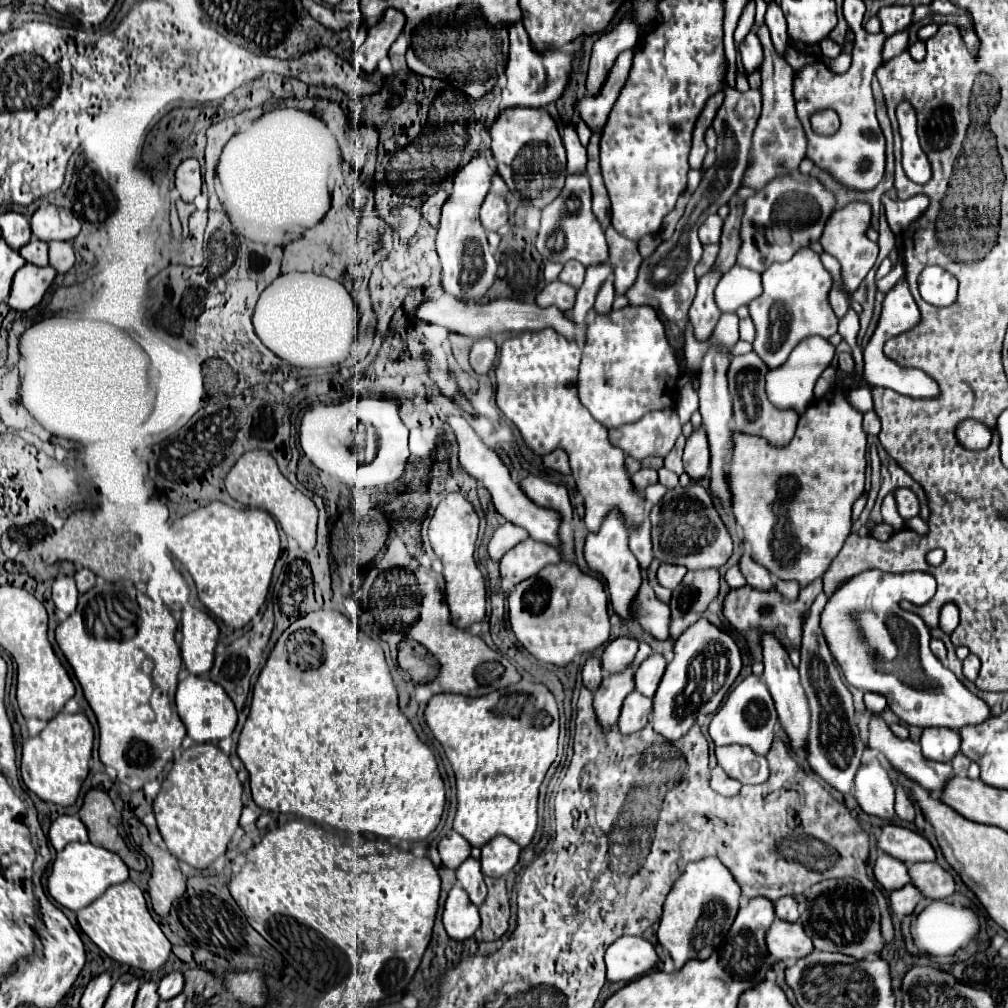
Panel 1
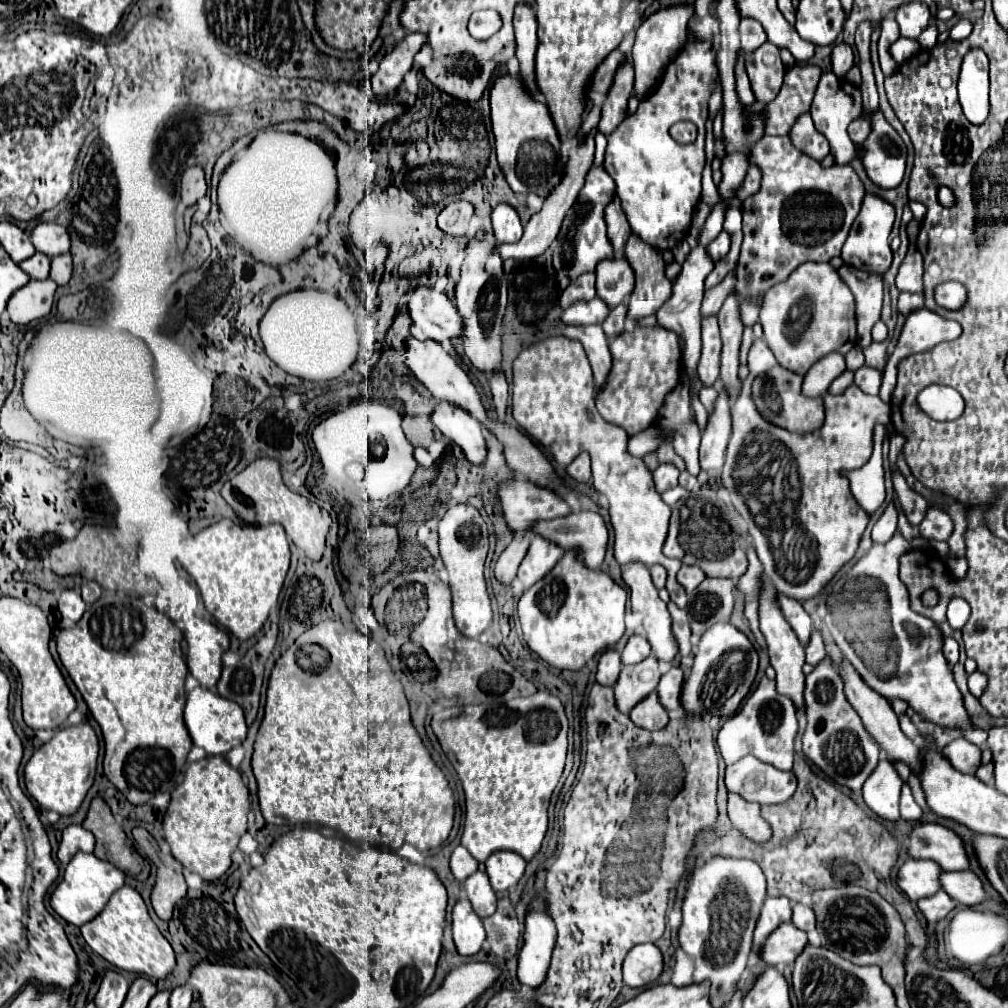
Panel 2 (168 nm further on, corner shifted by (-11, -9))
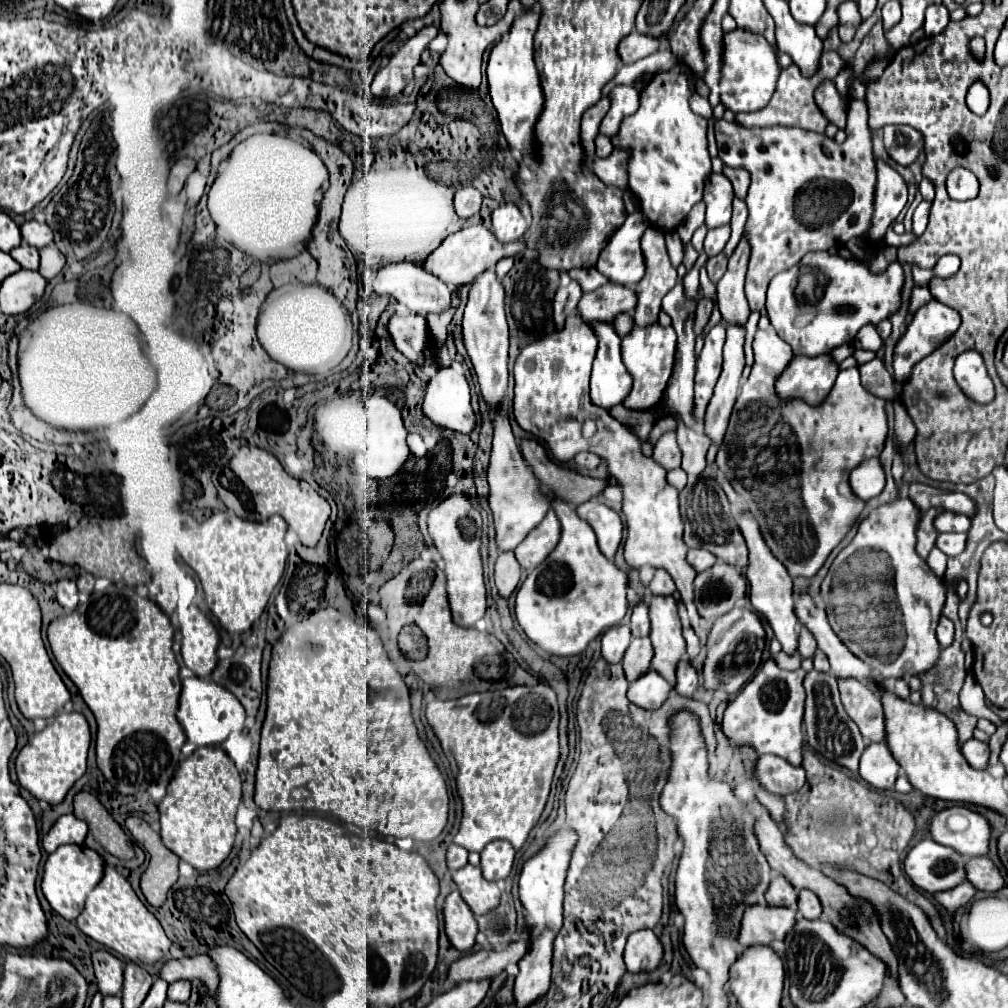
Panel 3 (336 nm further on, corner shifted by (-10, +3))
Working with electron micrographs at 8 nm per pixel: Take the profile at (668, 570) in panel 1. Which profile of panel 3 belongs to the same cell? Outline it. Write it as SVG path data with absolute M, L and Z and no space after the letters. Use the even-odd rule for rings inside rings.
M688 550L686 560L696 572L702 572L702 570L706 570L706 568L716 564L716 558L710 552L706 552L706 550Z

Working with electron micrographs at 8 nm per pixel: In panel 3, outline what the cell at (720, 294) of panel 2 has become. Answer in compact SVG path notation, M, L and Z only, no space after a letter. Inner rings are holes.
M700 298L698 306L696 306L696 326L694 326L696 334L702 332L702 328L706 326L712 310L714 310L714 300L710 300L710 298Z

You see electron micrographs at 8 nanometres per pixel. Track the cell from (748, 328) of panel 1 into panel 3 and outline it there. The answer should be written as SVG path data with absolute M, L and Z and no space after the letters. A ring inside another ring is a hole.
M770 328L758 330L754 336L754 366L748 380L740 388L738 408L730 418L730 428L722 448L718 450L718 468L732 474L732 486L738 494L748 492L750 512L760 526L762 538L772 554L786 566L792 578L812 578L828 558L828 554L844 540L860 512L864 500L854 496L848 474L864 458L878 456L888 434L886 424L886 400L878 398L860 384L858 366L842 370L834 386L820 406L806 406L804 402L782 402L774 392L774 380L792 360L792 348Z

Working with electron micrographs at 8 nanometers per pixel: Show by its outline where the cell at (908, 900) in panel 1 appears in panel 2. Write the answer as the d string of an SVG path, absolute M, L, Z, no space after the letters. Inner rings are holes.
M939 890L935 896L931 898L923 898L917 902L921 914L927 918L927 922L937 924L939 920L943 920L951 910L955 910L955 900L951 900L951 896L947 896L947 892Z

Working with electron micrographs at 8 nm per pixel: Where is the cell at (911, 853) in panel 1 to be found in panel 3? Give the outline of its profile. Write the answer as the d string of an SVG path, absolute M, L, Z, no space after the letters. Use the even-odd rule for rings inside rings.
M966 806L940 810L932 816L928 830L934 842L954 848L962 856L984 856L988 852L990 826Z

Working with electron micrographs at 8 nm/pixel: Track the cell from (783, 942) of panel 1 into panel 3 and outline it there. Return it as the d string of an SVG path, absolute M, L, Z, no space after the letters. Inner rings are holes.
M756 904L746 908L742 916L742 932L738 942L744 948L750 946L770 946L774 940L784 940L790 928L796 924L796 912L790 908L770 908L766 904Z

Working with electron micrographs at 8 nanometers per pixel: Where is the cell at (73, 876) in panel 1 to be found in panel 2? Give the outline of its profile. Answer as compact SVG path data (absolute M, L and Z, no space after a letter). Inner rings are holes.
M79 852L67 864L67 868L63 872L63 880L55 886L49 904L65 922L69 922L73 926L83 926L85 922L93 920L105 908L111 894L115 890L119 890L123 884L125 884L125 876L119 868L115 868L113 864L109 864L105 860L99 860L93 854Z

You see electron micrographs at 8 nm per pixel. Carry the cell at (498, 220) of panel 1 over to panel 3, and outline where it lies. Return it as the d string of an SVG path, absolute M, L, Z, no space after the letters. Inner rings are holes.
M508 202L492 212L492 230L500 242L512 242L528 230L528 224L518 206Z

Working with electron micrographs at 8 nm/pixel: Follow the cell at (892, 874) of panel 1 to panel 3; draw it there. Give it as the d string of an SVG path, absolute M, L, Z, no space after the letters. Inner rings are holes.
M926 838L906 854L904 872L914 886L934 894L964 882L964 862L966 858L952 848Z

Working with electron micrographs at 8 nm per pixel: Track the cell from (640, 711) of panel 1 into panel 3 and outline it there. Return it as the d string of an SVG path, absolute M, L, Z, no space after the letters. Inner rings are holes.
M650 670L648 676L640 676L630 684L628 700L644 710L656 710L666 702L670 690L672 686L656 670Z

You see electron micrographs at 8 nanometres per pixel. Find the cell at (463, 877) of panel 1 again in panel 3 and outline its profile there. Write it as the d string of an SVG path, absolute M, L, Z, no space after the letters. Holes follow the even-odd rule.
M466 864L460 870L452 872L452 878L464 898L464 902L470 906L470 910L478 914L486 914L488 910L496 908L500 902L500 888L496 882L488 882L482 876L480 866Z

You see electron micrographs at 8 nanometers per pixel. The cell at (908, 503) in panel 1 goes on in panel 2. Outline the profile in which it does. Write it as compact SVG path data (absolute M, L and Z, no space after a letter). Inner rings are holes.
M937 506L929 508L929 512L919 528L921 528L921 536L925 536L925 540L947 540L947 538L951 538L951 532L953 532L951 516L947 516L947 512Z

